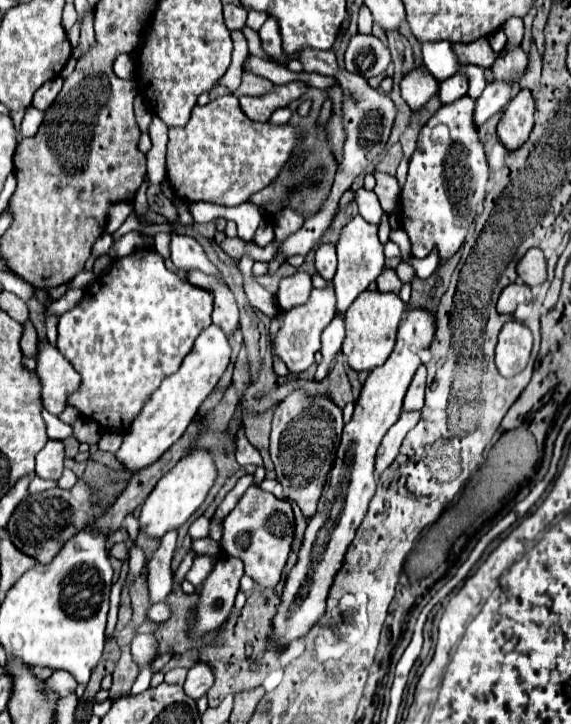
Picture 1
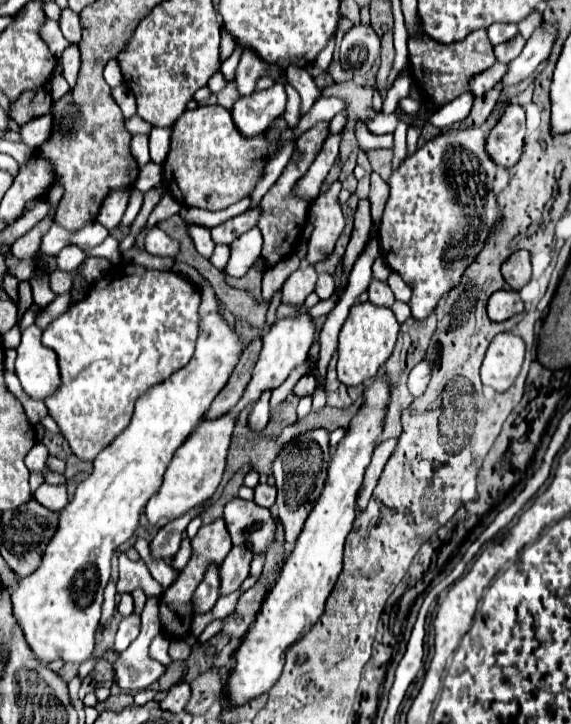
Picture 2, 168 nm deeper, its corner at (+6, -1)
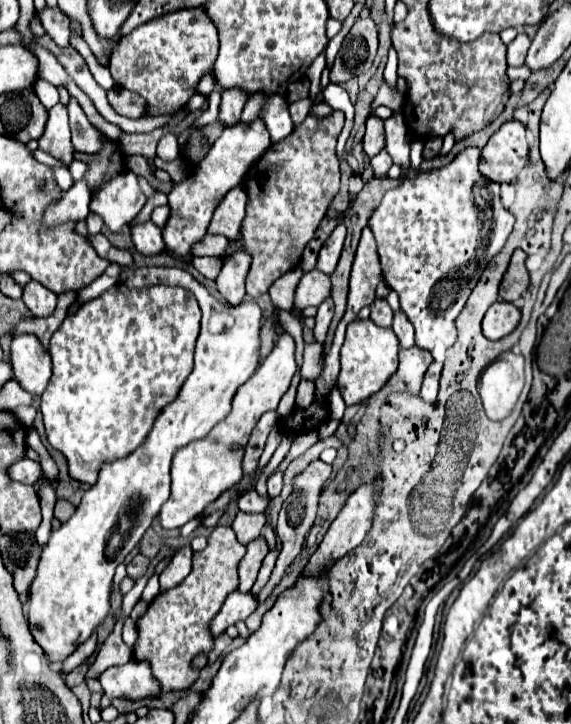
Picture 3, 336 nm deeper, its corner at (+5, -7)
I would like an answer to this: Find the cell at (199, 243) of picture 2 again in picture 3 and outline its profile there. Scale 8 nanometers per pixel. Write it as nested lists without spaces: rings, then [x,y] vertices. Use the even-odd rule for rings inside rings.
[[[254,120],[254,124],[242,124],[238,122],[234,128],[224,128],[222,136],[214,142],[206,158],[200,160],[198,168],[194,172],[178,182],[174,190],[168,194],[168,206],[170,206],[170,216],[168,222],[164,224],[162,230],[162,240],[168,250],[180,254],[180,256],[190,256],[192,244],[196,244],[208,228],[208,222],[222,202],[222,198],[240,184],[244,174],[250,170],[250,166],[262,156],[262,152],[270,146],[270,134],[266,132],[266,126],[262,120]]]

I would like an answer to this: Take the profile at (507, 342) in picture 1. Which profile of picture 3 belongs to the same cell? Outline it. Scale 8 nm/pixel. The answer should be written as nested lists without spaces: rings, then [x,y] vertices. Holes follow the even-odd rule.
[[[504,352],[490,364],[478,382],[486,416],[490,420],[504,420],[514,410],[524,388],[524,358],[522,354]]]

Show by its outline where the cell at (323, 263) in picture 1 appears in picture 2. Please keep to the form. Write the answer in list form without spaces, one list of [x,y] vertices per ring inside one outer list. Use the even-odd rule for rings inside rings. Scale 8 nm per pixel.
[[[319,274],[319,280],[317,280],[317,286],[315,286],[315,292],[321,300],[329,298],[329,294],[333,294],[333,276],[331,274]]]

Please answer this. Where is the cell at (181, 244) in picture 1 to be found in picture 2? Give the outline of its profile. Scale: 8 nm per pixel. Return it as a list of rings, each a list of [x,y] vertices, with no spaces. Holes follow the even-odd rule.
[[[153,228],[145,238],[145,250],[153,256],[175,258],[179,254],[179,242],[165,234],[161,228]]]

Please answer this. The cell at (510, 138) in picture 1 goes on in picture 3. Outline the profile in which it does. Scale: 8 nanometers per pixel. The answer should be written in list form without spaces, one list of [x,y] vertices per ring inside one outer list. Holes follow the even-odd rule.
[[[518,120],[502,124],[480,156],[480,174],[490,182],[512,182],[528,162],[526,128]]]

